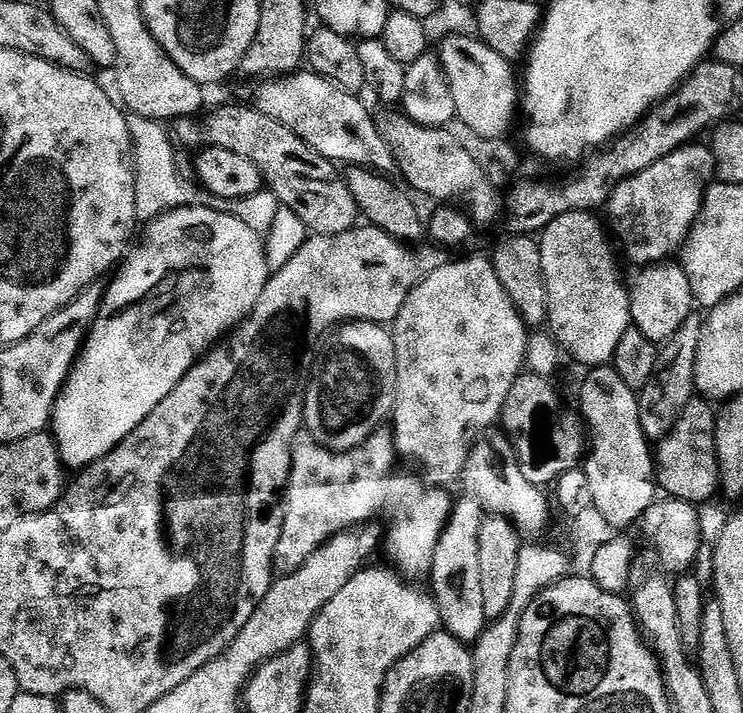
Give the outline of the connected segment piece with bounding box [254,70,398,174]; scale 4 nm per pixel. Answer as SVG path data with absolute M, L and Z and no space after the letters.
M307 70L268 78L261 84L264 85L257 90L254 100L256 109L298 133L318 154L341 165L370 168L381 174L397 171L396 155L392 153L381 125L376 125L375 118L368 113L357 93L348 92L328 76Z

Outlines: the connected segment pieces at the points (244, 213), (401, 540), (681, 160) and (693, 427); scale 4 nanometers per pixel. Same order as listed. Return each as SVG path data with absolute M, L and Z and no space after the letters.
M131 113L128 116L128 125L133 138L136 166L136 214L141 221L151 222L157 216L176 208L208 207L246 222L246 226L250 226L261 236L267 235L271 230L274 220L276 220L276 214L282 206L280 199L272 191L265 190L246 199L218 198L210 195L203 188L197 187L194 182L193 185L181 180L176 152L172 146L172 144L174 145L173 139L159 121L142 118L141 115Z
M379 430L359 448L348 452L339 452L331 447L319 448L319 446L305 438L299 439L293 445L293 469L286 485L286 494L289 500L284 507L284 528L282 538L276 547L277 565L283 566L285 573L296 572L303 567L316 549L323 547L334 536L355 529L357 526L367 525L375 516L383 514L387 508L397 504L400 509L396 512L396 521L386 528L386 539L382 544L382 552L388 555L387 563L395 566L400 575L409 581L419 581L419 576L431 577L432 563L434 562L438 544L452 517L454 507L453 497L448 497L443 487L428 486L424 489L412 476L396 476L396 441L393 433L387 430Z
M693 142L666 154L642 174L626 178L608 200L606 213L612 219L615 239L624 243L624 252L639 266L671 261L683 249L704 205L704 193L716 176L716 159L707 143Z
M693 398L672 431L658 444L658 484L673 500L704 506L721 491L720 459L716 453L717 409L707 399Z

